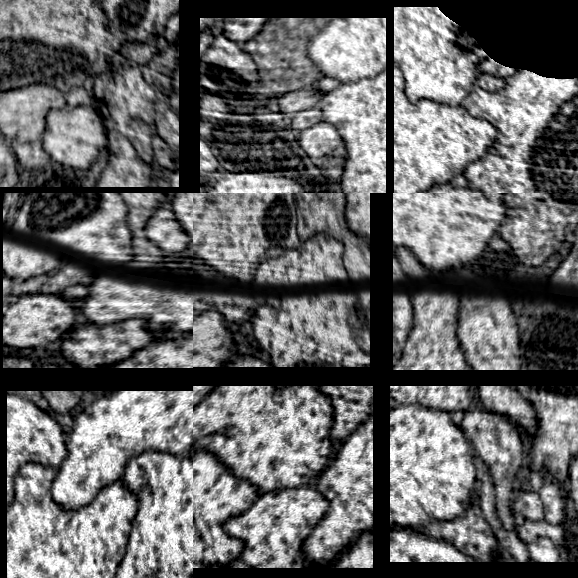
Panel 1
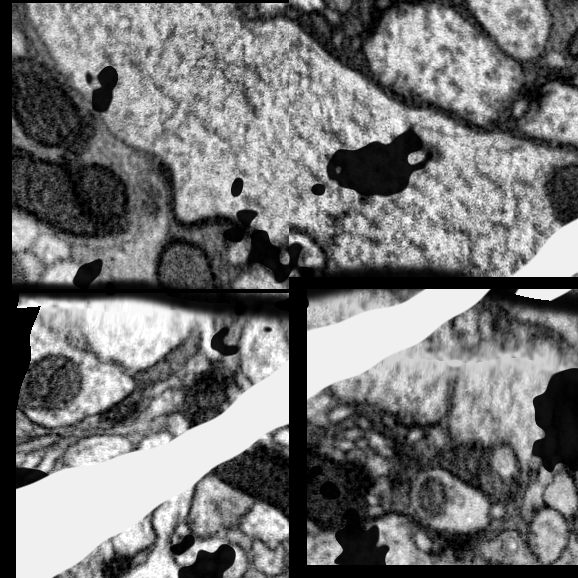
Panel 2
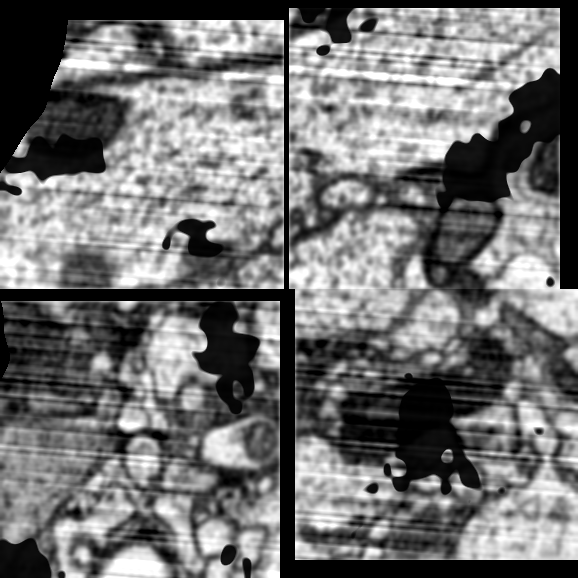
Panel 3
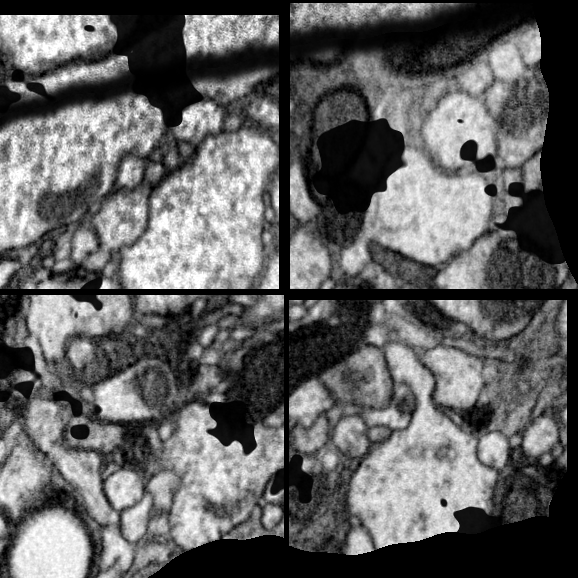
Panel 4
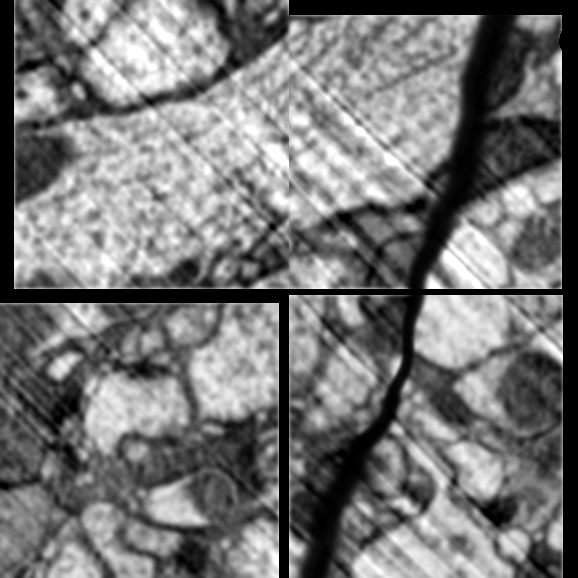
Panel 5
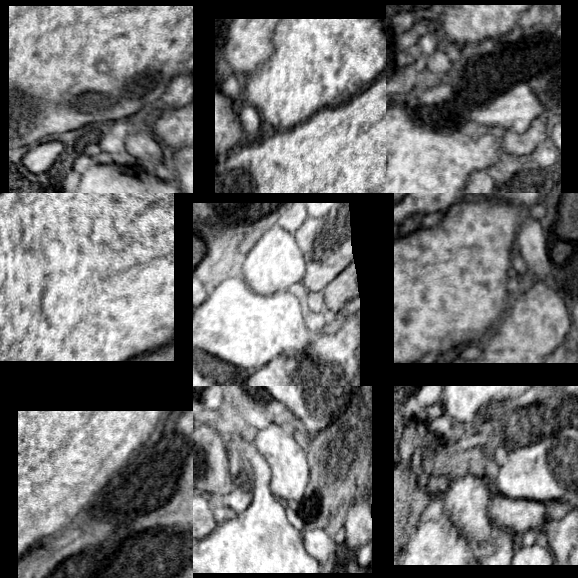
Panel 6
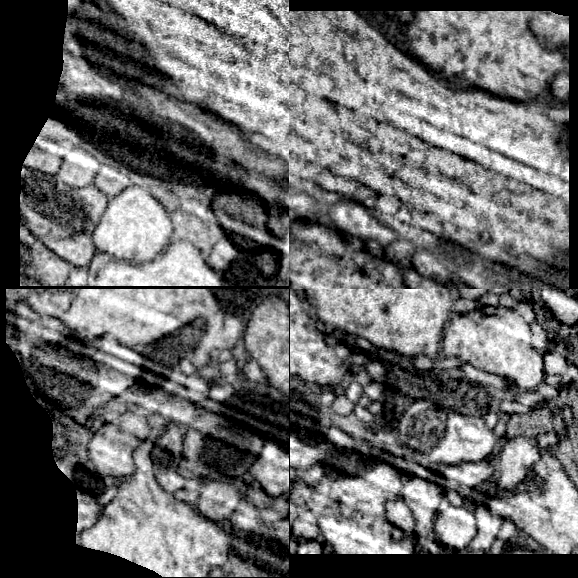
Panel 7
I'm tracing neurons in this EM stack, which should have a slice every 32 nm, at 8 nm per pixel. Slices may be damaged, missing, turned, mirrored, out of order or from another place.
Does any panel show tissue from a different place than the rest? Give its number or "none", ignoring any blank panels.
1

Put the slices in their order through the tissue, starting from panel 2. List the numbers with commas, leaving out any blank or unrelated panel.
2, 3, 4, 5, 6, 7

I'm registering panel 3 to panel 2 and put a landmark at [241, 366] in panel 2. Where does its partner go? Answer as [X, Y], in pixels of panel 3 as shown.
[456, 333]

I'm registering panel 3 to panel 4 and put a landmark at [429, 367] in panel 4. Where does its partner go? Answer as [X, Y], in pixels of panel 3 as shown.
[557, 429]

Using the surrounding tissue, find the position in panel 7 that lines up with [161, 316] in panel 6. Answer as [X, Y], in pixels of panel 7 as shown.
[256, 121]

